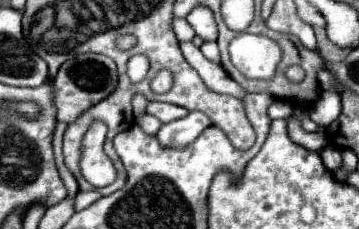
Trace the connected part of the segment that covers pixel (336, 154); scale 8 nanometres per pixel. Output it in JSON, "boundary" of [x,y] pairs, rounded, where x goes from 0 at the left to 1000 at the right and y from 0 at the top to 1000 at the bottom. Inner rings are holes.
{"boundary":[[[911,638],[911,646],[900,646],[894,655],[894,690],[900,690],[900,707],[905,707],[905,725],[922,742],[922,751],[933,751],[933,742],[944,742],[950,734],[950,655],[939,655],[933,638]]]}

